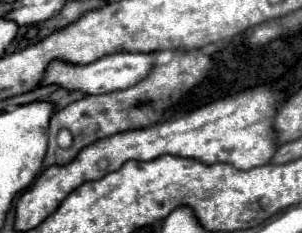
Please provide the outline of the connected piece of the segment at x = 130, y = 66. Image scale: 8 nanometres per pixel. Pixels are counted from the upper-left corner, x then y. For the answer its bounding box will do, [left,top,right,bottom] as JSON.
[41,53,153,95]

